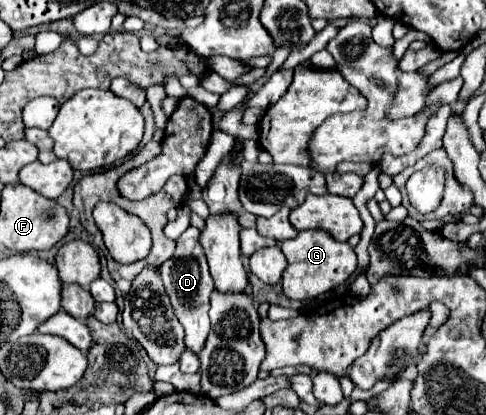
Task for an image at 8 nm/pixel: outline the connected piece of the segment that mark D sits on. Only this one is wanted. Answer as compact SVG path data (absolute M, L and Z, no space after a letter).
M189 227L179 239L177 239L177 249L171 259L167 259L159 267L159 275L163 279L163 287L167 289L167 295L171 299L171 307L175 311L175 317L185 329L185 347L189 351L199 351L203 349L203 343L207 341L207 335L211 331L211 321L209 321L209 297L213 293L213 279L209 275L207 259L203 255L203 247L199 243L201 231L195 227Z

